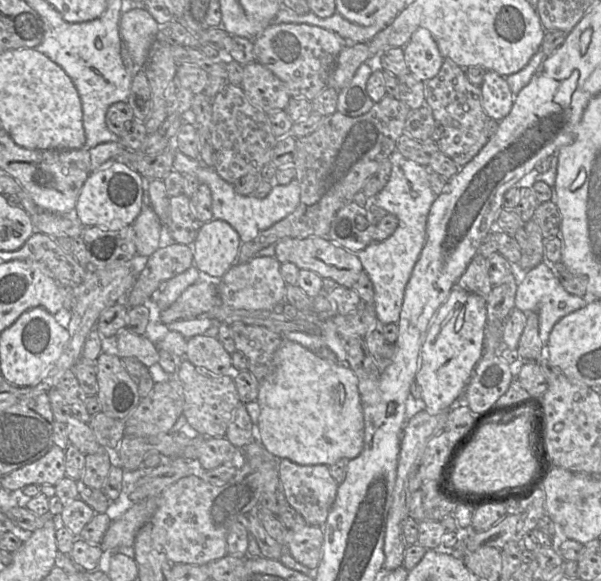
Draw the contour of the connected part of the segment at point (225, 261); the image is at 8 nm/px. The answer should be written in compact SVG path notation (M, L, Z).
M212 219L200 225L191 245L195 267L208 275L211 280L220 280L238 262L238 254L243 242L237 231L227 222Z

